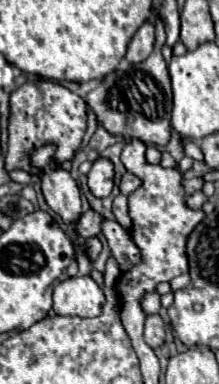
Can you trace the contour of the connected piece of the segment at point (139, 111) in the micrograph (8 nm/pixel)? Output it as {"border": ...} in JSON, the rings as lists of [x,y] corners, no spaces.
{"border":[[[160,16],[155,21],[155,44],[152,54],[140,62],[130,66],[126,72],[112,72],[106,76],[106,84],[98,84],[92,92],[88,92],[88,106],[96,112],[98,122],[104,128],[122,138],[140,138],[146,144],[166,146],[172,134],[170,112],[172,112],[172,88],[168,66],[162,58],[161,49],[165,44],[166,32]]]}

